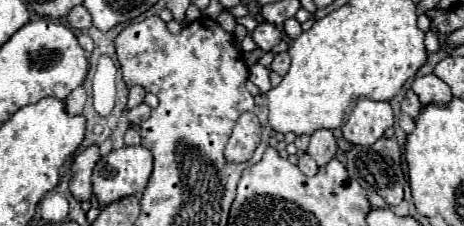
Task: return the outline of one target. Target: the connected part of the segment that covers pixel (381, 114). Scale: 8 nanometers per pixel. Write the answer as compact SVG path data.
M362 99L354 107L348 123L342 127L342 133L352 145L374 145L392 123L394 115L388 101Z

